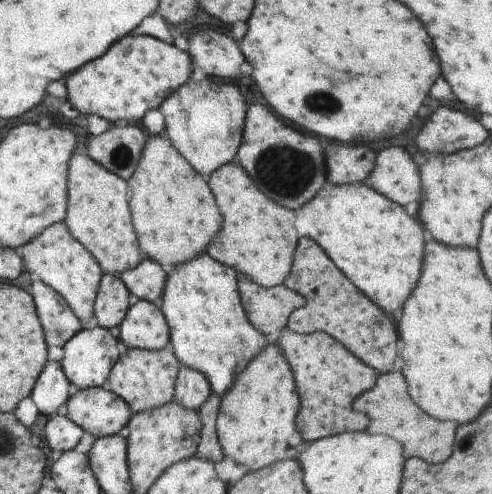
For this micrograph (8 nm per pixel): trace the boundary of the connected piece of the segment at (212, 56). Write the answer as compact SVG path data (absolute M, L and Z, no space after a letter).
M205 29L188 39L190 60L194 68L203 68L214 78L236 80L245 66L244 55L234 39L220 32Z

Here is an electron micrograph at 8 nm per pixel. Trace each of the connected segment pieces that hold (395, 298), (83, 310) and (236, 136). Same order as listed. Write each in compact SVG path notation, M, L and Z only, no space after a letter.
M327 182L310 202L294 210L293 222L299 237L311 238L320 245L350 282L388 315L399 316L404 302L418 284L424 258L426 230L419 220L413 219L403 206L372 190L368 184L331 184Z
M58 222L49 226L40 236L33 238L28 245L20 248L22 258L25 258L26 270L31 278L36 281L45 282L51 286L62 298L66 299L73 313L82 322L90 320L96 312L94 300L97 300L98 289L101 286L103 277L100 263L70 234L70 229L64 222Z
M189 79L170 94L158 110L166 121L166 137L172 146L198 174L209 178L214 170L236 159L245 126L246 105L236 84Z

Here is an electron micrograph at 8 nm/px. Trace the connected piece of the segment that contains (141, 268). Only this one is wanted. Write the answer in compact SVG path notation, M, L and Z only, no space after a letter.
M145 257L136 269L127 270L120 277L129 287L129 293L139 300L156 302L162 298L166 286L166 271L150 258Z

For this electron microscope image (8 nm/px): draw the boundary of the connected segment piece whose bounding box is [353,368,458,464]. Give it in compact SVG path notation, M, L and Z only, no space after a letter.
M397 368L378 374L374 386L362 392L353 402L353 409L356 413L364 413L370 418L370 426L367 428L370 434L389 436L399 442L406 459L418 457L427 463L440 464L446 462L452 454L452 444L458 424L436 420L418 408L407 392L404 375Z

